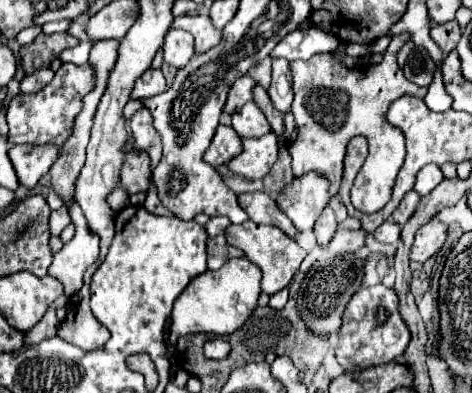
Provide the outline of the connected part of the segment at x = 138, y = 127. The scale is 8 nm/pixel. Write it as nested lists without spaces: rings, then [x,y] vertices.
[[[146,108],[138,110],[130,118],[130,130],[132,130],[132,136],[134,136],[134,150],[146,152],[150,156],[152,168],[156,168],[158,160],[160,160],[162,144],[160,144],[160,136],[158,136],[156,128],[152,126],[150,110],[146,110]]]

